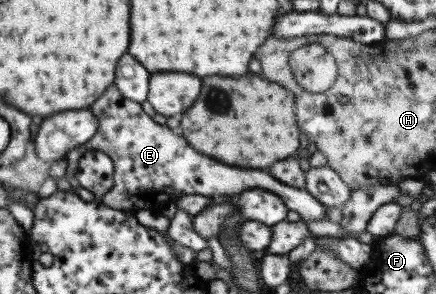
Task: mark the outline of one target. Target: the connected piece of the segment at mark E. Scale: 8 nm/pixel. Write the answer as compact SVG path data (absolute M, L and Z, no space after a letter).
M113 85L111 89L107 89L107 93L103 93L103 97L99 97L91 105L91 111L99 121L99 128L87 143L78 145L67 155L68 167L64 176L72 185L72 192L85 202L95 202L97 198L91 191L82 187L75 174L81 156L86 151L97 149L113 160L113 185L109 192L99 199L101 204L109 208L128 213L146 209L161 211L165 205L177 203L181 196L198 194L209 198L228 198L235 193L261 185L263 189L277 193L277 197L289 205L291 211L299 213L306 222L328 219L327 206L310 195L306 189L291 188L275 181L267 169L263 169L263 173L255 169L237 169L221 165L219 161L201 155L189 145L185 136L155 123L143 112L141 104L121 97L119 89Z

